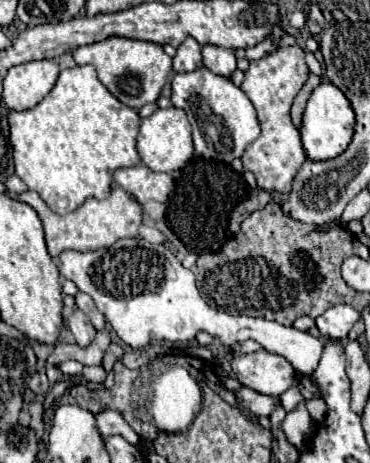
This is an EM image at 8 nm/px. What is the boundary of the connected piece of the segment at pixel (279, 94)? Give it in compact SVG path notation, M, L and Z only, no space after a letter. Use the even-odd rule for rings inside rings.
M287 46L279 48L277 52L263 56L259 60L249 62L249 70L245 72L245 80L241 84L241 90L247 94L247 98L253 102L257 110L257 118L261 124L261 134L255 142L251 142L243 156L243 168L253 172L257 178L257 186L267 192L291 192L291 180L297 172L297 168L305 162L305 150L301 148L299 130L293 126L289 110L291 102L297 96L297 92L303 88L307 80L309 68L305 64L305 52L301 46Z

